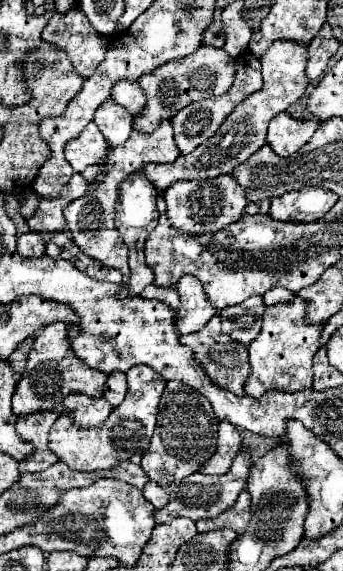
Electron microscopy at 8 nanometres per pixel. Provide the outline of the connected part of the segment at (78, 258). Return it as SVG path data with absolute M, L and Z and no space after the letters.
M67 233L53 235L53 239L47 243L47 255L53 259L67 259L81 271L87 271L87 267L91 263L91 259L87 255L83 255L83 251L71 241L71 237Z

